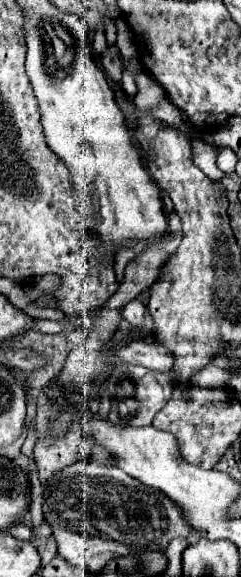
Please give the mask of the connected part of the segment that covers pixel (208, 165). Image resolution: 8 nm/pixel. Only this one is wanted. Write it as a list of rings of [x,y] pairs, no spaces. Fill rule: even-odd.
[[[191,144],[191,152],[193,152],[193,162],[199,170],[203,170],[205,175],[215,181],[225,178],[225,174],[215,164],[215,148],[209,144]]]

